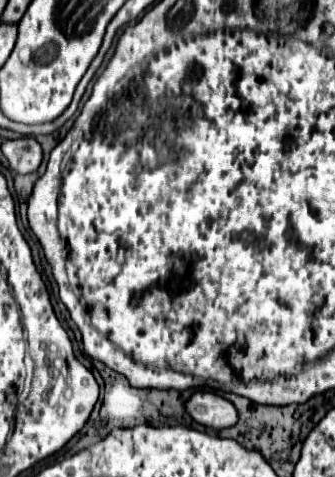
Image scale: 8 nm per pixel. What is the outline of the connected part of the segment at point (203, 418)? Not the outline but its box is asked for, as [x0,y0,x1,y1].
[185,391,237,429]

